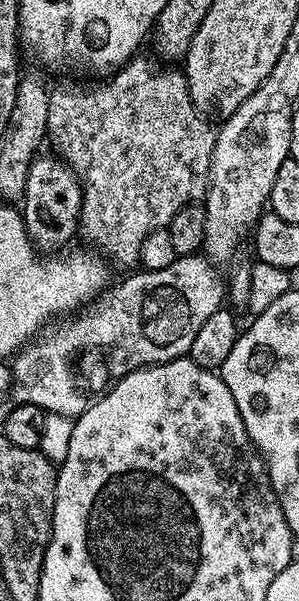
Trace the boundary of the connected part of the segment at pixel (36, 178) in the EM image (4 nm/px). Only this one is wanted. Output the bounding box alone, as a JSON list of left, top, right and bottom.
[22,153,82,253]

